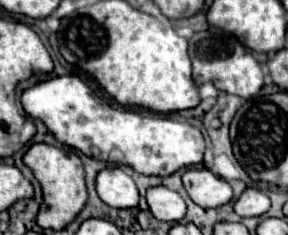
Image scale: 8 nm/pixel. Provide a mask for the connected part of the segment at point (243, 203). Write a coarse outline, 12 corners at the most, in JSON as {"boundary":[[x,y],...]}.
{"boundary":[[247,188],[235,202],[239,216],[263,216],[269,196]]}

